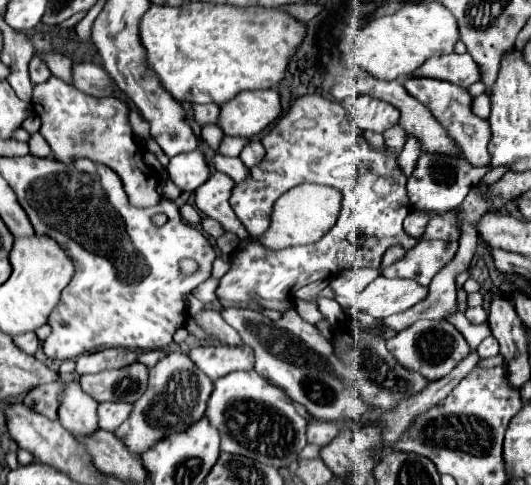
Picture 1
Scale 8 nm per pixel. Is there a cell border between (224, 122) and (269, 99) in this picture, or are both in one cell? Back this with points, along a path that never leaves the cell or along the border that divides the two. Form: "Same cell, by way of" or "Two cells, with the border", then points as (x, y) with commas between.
Same cell, by way of (239, 120), (269, 106)

